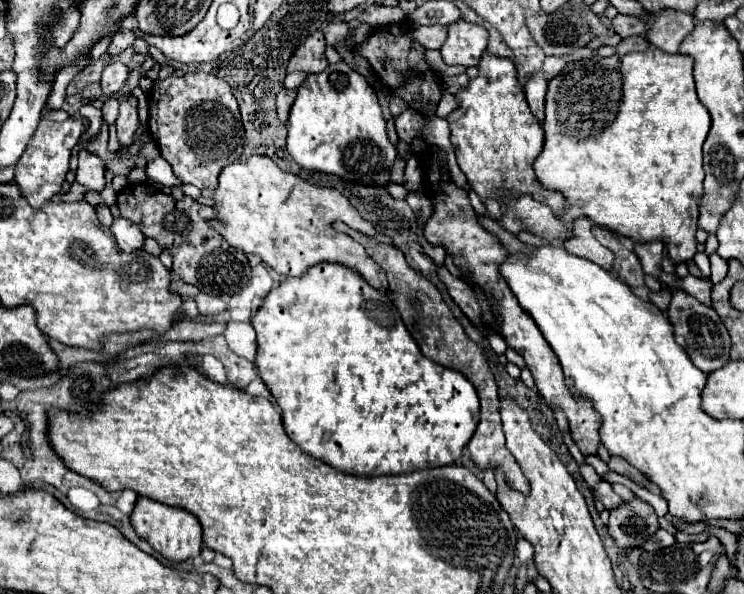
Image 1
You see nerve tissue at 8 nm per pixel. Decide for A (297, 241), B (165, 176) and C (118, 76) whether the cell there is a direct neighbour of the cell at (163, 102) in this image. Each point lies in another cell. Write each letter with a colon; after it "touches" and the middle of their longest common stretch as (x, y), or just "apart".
A: touches (220, 172)
B: touches (171, 168)
C: apart

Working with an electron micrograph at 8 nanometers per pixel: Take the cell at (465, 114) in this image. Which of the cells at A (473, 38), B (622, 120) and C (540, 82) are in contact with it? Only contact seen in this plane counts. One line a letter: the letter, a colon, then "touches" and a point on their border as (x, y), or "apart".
A: touches (481, 59)
B: touches (536, 174)
C: touches (528, 104)

